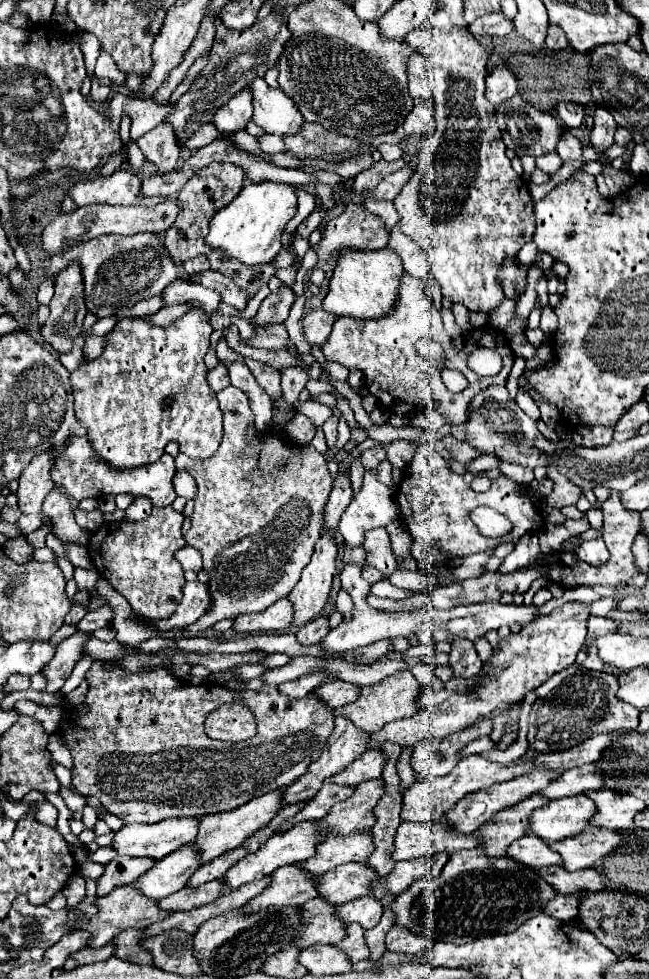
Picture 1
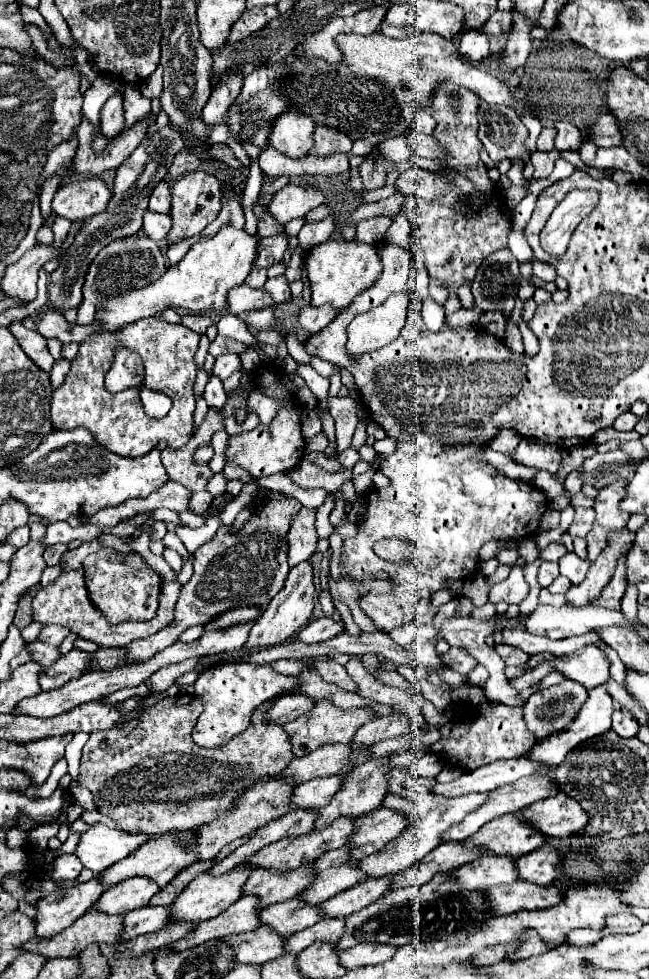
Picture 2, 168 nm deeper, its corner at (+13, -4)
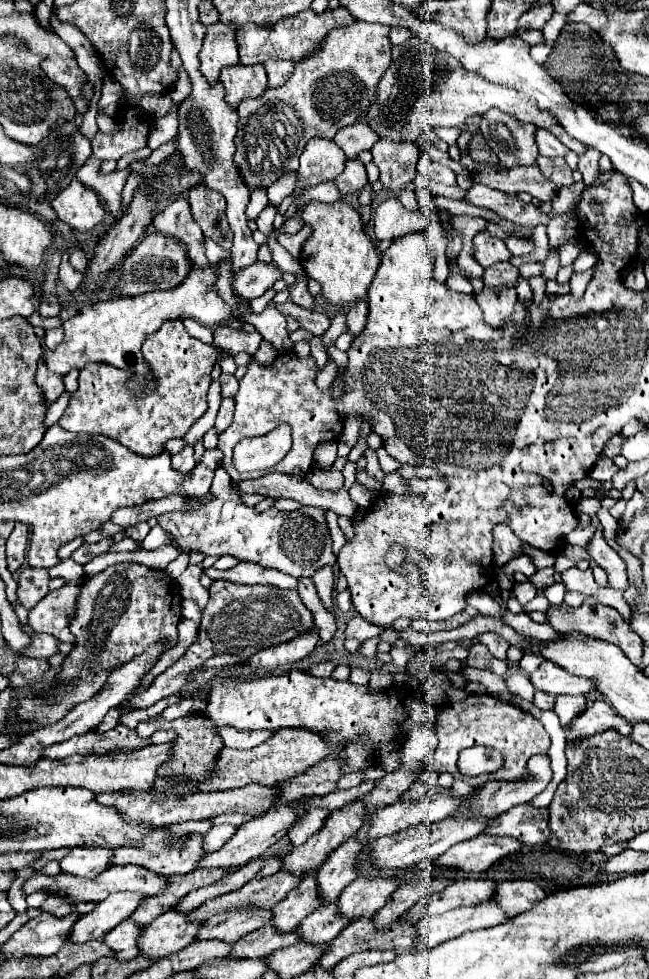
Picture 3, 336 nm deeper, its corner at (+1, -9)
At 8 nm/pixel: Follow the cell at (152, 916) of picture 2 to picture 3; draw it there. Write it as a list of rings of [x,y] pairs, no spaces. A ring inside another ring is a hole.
[[[129,918],[125,920],[125,924],[119,924],[117,928],[113,928],[113,932],[109,932],[103,940],[115,950],[117,960],[133,960],[135,956],[141,954],[141,948],[137,944],[141,930],[143,926],[139,926]]]

